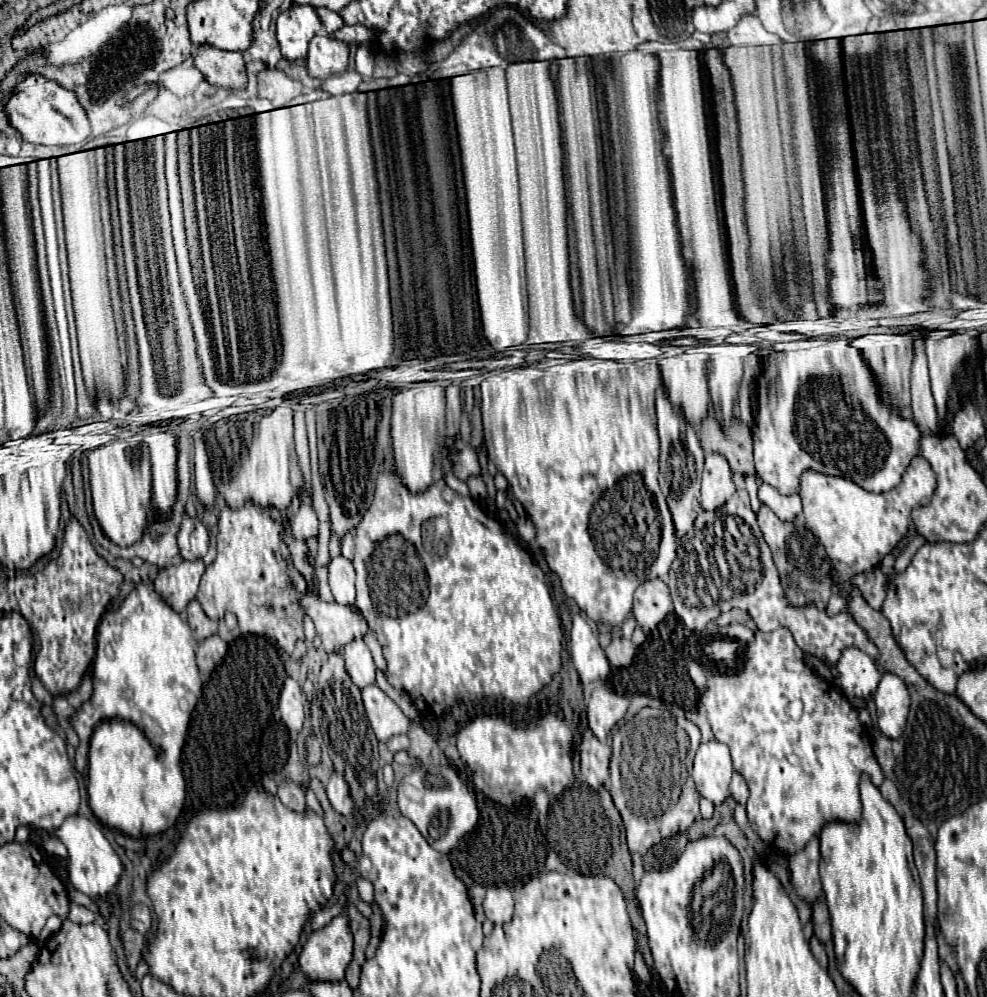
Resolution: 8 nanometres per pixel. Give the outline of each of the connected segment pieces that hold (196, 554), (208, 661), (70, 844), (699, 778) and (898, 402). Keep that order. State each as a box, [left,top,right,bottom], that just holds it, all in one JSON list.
[[178,515,208,561],[196,635,228,673],[50,815,124,899],[692,741,734,805],[852,334,912,409]]

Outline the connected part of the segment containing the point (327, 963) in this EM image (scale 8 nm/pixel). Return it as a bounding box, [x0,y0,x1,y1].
[298,915,352,981]

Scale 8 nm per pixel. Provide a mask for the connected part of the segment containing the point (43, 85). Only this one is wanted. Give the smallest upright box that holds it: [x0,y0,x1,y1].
[6,75,90,145]

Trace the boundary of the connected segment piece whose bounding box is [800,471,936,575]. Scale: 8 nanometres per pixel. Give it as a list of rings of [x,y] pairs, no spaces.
[[[806,471],[800,477],[800,497],[802,497],[802,507],[804,507],[804,517],[806,525],[810,531],[818,537],[818,541],[824,545],[826,555],[830,559],[836,559],[844,565],[848,565],[854,575],[872,571],[888,553],[892,553],[902,537],[906,537],[908,531],[914,533],[914,525],[910,521],[910,511],[916,509],[918,505],[928,505],[930,497],[934,493],[936,481],[900,481],[892,491],[886,493],[870,493],[852,483],[850,479],[842,477],[830,477],[818,471]]]

